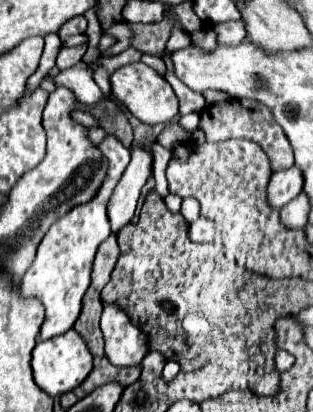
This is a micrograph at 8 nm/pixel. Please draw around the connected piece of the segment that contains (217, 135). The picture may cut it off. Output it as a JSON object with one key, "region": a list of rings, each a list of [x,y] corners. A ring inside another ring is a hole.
{"region":[[[232,98],[230,104],[224,104],[224,106],[216,106],[216,104],[204,106],[200,110],[198,128],[206,134],[206,140],[210,143],[222,142],[228,138],[246,138],[246,140],[260,144],[270,158],[272,172],[286,170],[294,164],[292,146],[288,138],[284,136],[284,130],[280,128],[280,124],[276,124],[276,120],[272,120],[272,112],[268,112],[268,108],[264,108],[264,104],[260,104],[258,100]]]}

